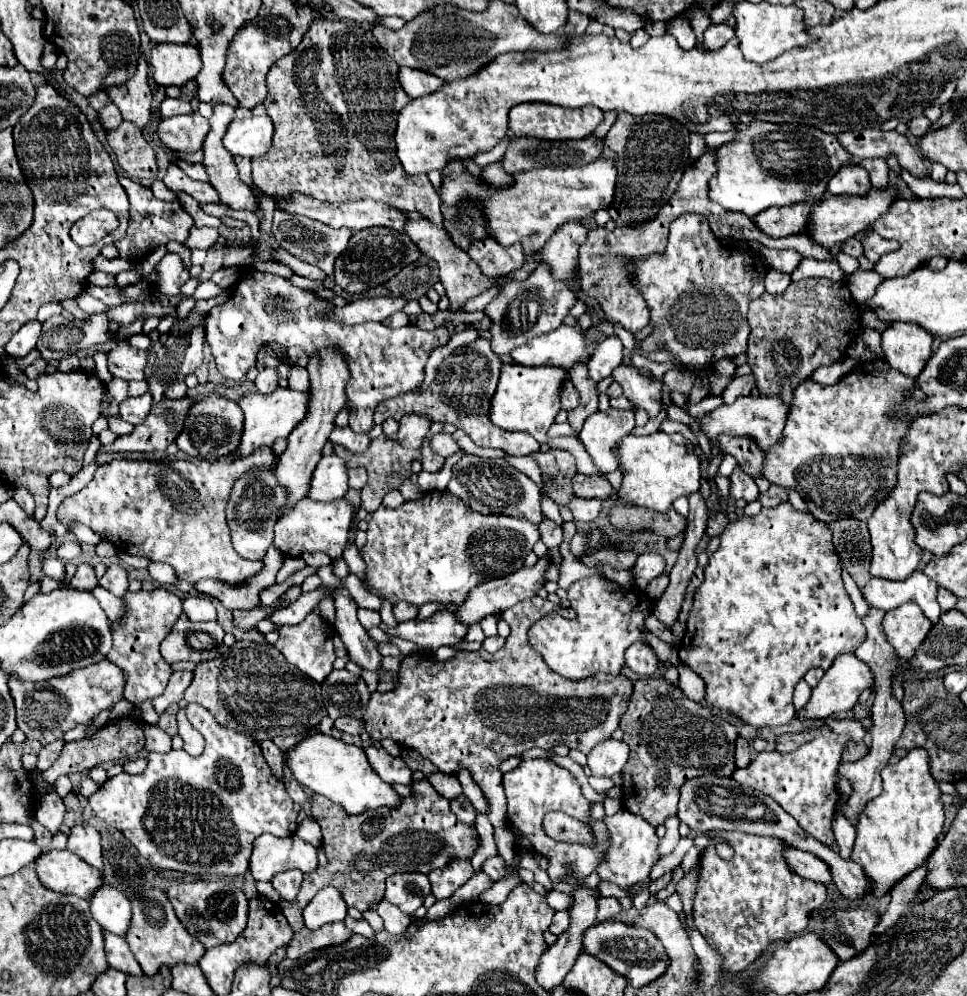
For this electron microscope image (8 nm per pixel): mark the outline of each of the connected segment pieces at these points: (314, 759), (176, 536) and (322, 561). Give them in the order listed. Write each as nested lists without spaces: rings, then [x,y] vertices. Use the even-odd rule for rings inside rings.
[[[325,734],[303,738],[285,752],[285,760],[289,762],[289,768],[303,786],[339,804],[347,814],[363,814],[367,810],[377,810],[383,806],[397,808],[403,800],[403,796],[399,796],[391,784],[383,782],[377,776],[367,760],[365,750],[345,744],[343,740],[335,740]]]
[[[267,446],[257,448],[257,454],[239,456],[235,452],[217,462],[197,458],[197,466],[191,460],[157,462],[113,458],[97,468],[95,478],[81,492],[61,502],[57,520],[65,524],[69,532],[71,526],[79,522],[113,542],[121,552],[145,556],[151,562],[165,562],[189,584],[201,578],[239,584],[257,574],[263,562],[245,560],[235,552],[225,508],[235,480],[255,470],[273,472],[275,458]]]
[[[305,552],[305,554],[301,554],[301,560],[313,568],[321,568],[321,566],[331,564],[331,558],[327,554],[321,554],[321,552]]]

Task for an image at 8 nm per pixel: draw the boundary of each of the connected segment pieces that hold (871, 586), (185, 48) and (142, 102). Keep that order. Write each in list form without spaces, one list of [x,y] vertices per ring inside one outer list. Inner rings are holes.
[[[921,570],[913,572],[907,580],[903,582],[893,582],[893,580],[881,580],[881,578],[871,578],[865,588],[861,590],[865,602],[871,608],[889,612],[895,610],[897,606],[905,602],[915,602],[921,606],[923,614],[937,624],[939,616],[943,610],[939,608],[937,602],[937,584],[929,580]]]
[[[157,44],[151,50],[149,64],[153,66],[155,82],[161,86],[185,86],[189,80],[195,80],[195,76],[203,66],[199,50],[193,44]]]
[[[140,57],[137,64],[137,74],[125,82],[125,86],[107,90],[113,104],[121,110],[123,120],[133,122],[135,126],[143,128],[151,118],[151,88],[148,82],[149,64]]]

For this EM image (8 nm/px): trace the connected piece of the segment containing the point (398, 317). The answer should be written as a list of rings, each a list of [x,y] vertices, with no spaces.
[[[399,311],[399,312],[393,313],[391,316],[384,319],[381,323],[384,326],[389,327],[391,329],[397,329],[397,328],[408,325],[409,316],[407,316],[402,311]]]

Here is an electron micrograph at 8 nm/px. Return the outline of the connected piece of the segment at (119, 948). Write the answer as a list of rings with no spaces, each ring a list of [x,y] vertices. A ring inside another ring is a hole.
[[[105,934],[105,954],[111,968],[121,970],[127,976],[141,976],[143,970],[139,962],[135,960],[133,952],[129,950],[129,944],[125,938],[117,938],[117,934]]]

